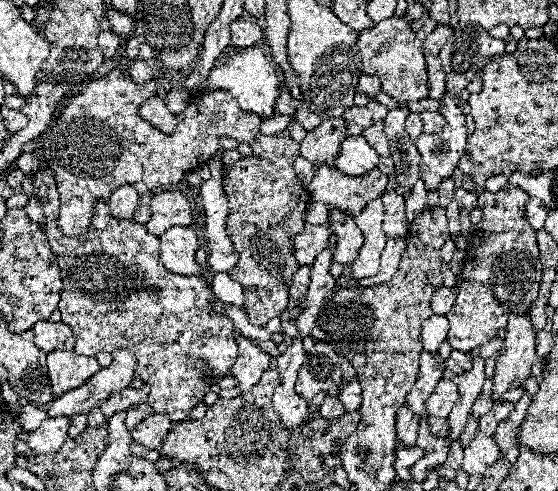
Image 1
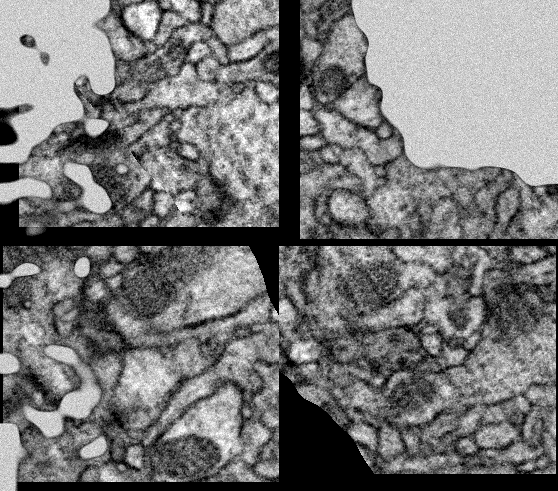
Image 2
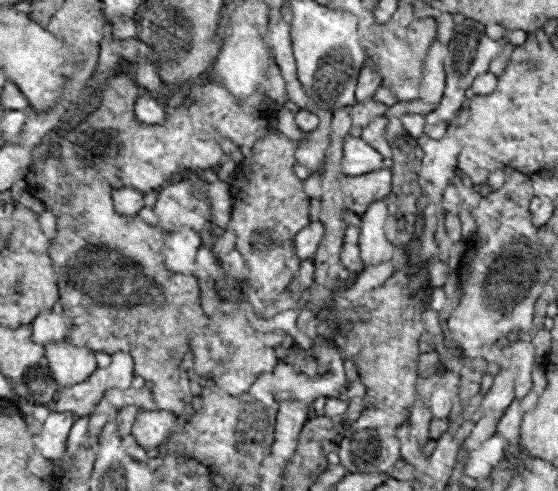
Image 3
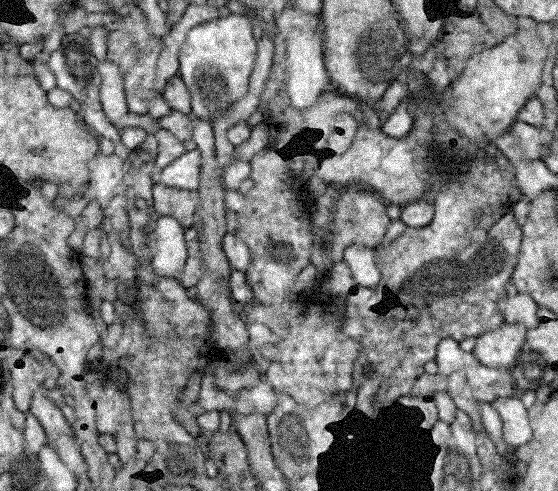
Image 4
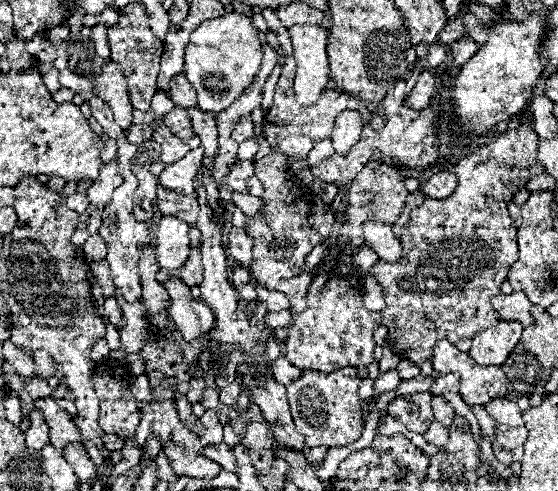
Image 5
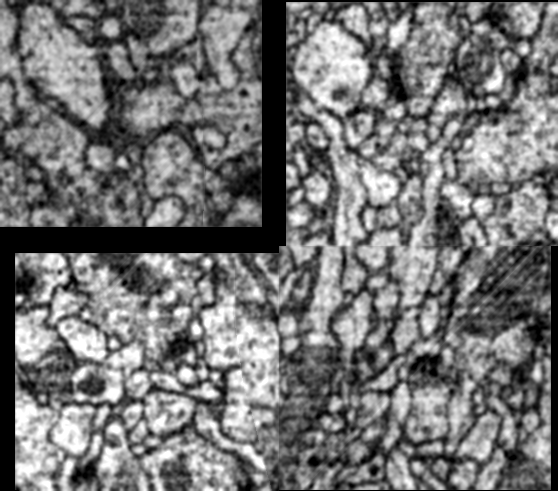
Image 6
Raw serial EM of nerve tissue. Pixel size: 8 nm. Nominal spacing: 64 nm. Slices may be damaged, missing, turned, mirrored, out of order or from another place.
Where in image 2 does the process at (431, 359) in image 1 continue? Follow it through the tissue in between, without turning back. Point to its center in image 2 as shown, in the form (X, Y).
(474, 418)

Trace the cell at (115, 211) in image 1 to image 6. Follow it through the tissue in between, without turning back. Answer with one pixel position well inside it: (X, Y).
(100, 157)

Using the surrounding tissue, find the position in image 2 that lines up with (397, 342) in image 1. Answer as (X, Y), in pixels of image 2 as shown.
(520, 368)

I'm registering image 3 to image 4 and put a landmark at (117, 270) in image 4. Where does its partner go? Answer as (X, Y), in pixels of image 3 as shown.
(428, 256)

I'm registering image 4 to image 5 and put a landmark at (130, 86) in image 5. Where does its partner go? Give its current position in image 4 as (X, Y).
(126, 87)

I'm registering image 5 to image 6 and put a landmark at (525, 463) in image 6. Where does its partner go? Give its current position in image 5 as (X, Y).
(19, 458)

